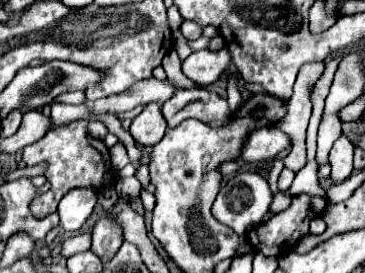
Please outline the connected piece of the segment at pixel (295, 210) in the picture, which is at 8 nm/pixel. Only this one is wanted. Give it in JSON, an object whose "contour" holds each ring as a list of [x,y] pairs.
{"contour":[[[305,193],[295,195],[285,211],[247,233],[251,247],[271,257],[291,251],[297,241],[309,233],[309,221],[319,217],[325,205],[327,201],[323,197],[309,197]]]}

